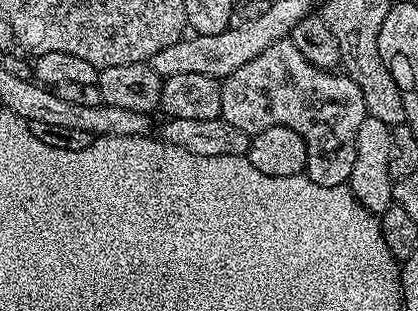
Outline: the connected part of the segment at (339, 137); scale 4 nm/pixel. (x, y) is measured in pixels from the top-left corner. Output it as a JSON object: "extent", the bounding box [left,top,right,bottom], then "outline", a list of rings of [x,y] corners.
{"extent":[222,38,366,186],"outline":[[[282,38],[276,44],[264,48],[260,56],[248,60],[241,68],[236,68],[222,83],[222,119],[232,128],[240,128],[251,136],[260,133],[264,128],[283,126],[300,132],[306,144],[306,161],[309,169],[330,170],[330,174],[313,175],[316,184],[325,186],[345,186],[352,176],[352,164],[356,164],[356,132],[360,132],[360,124],[366,119],[366,105],[364,92],[345,72],[331,72],[316,68],[304,58],[300,48],[290,42],[289,38]]]}

